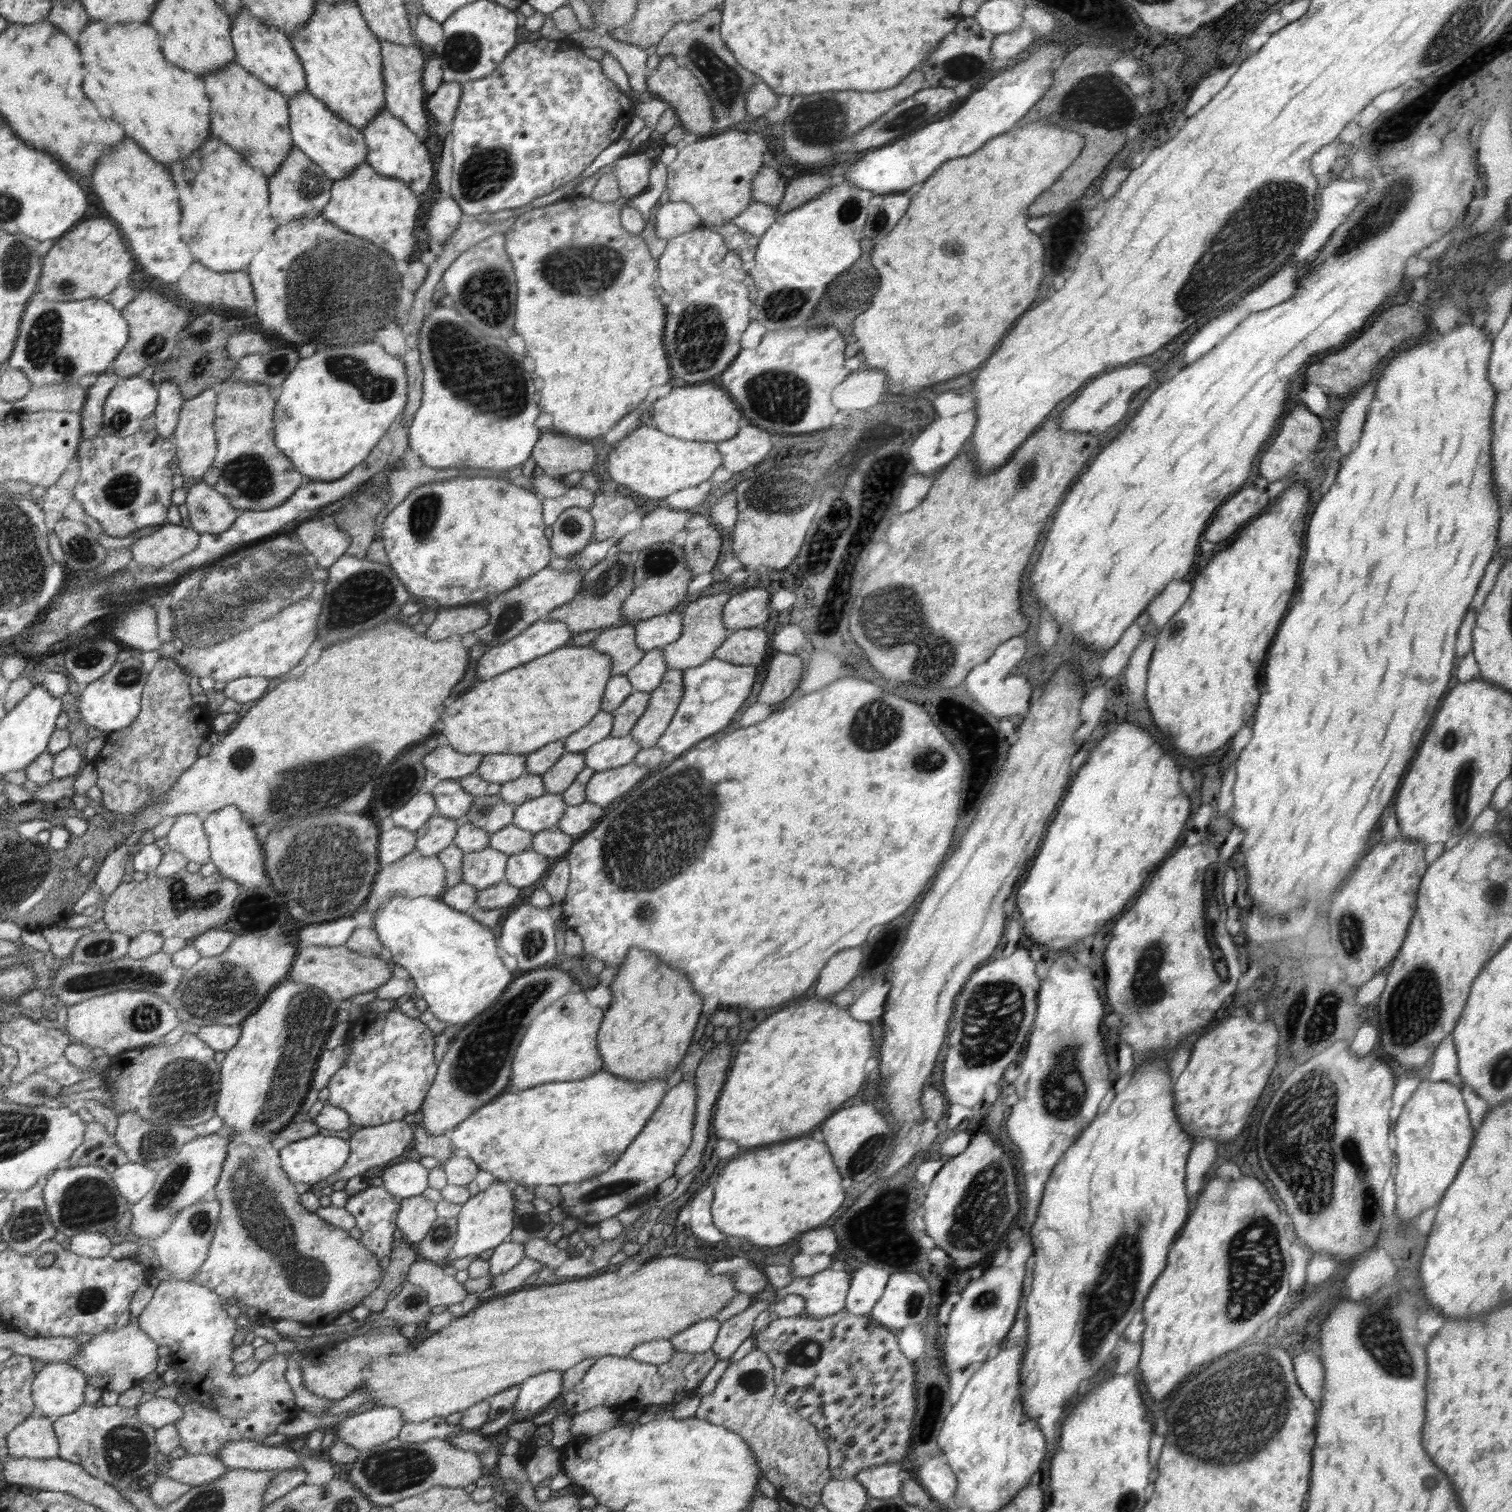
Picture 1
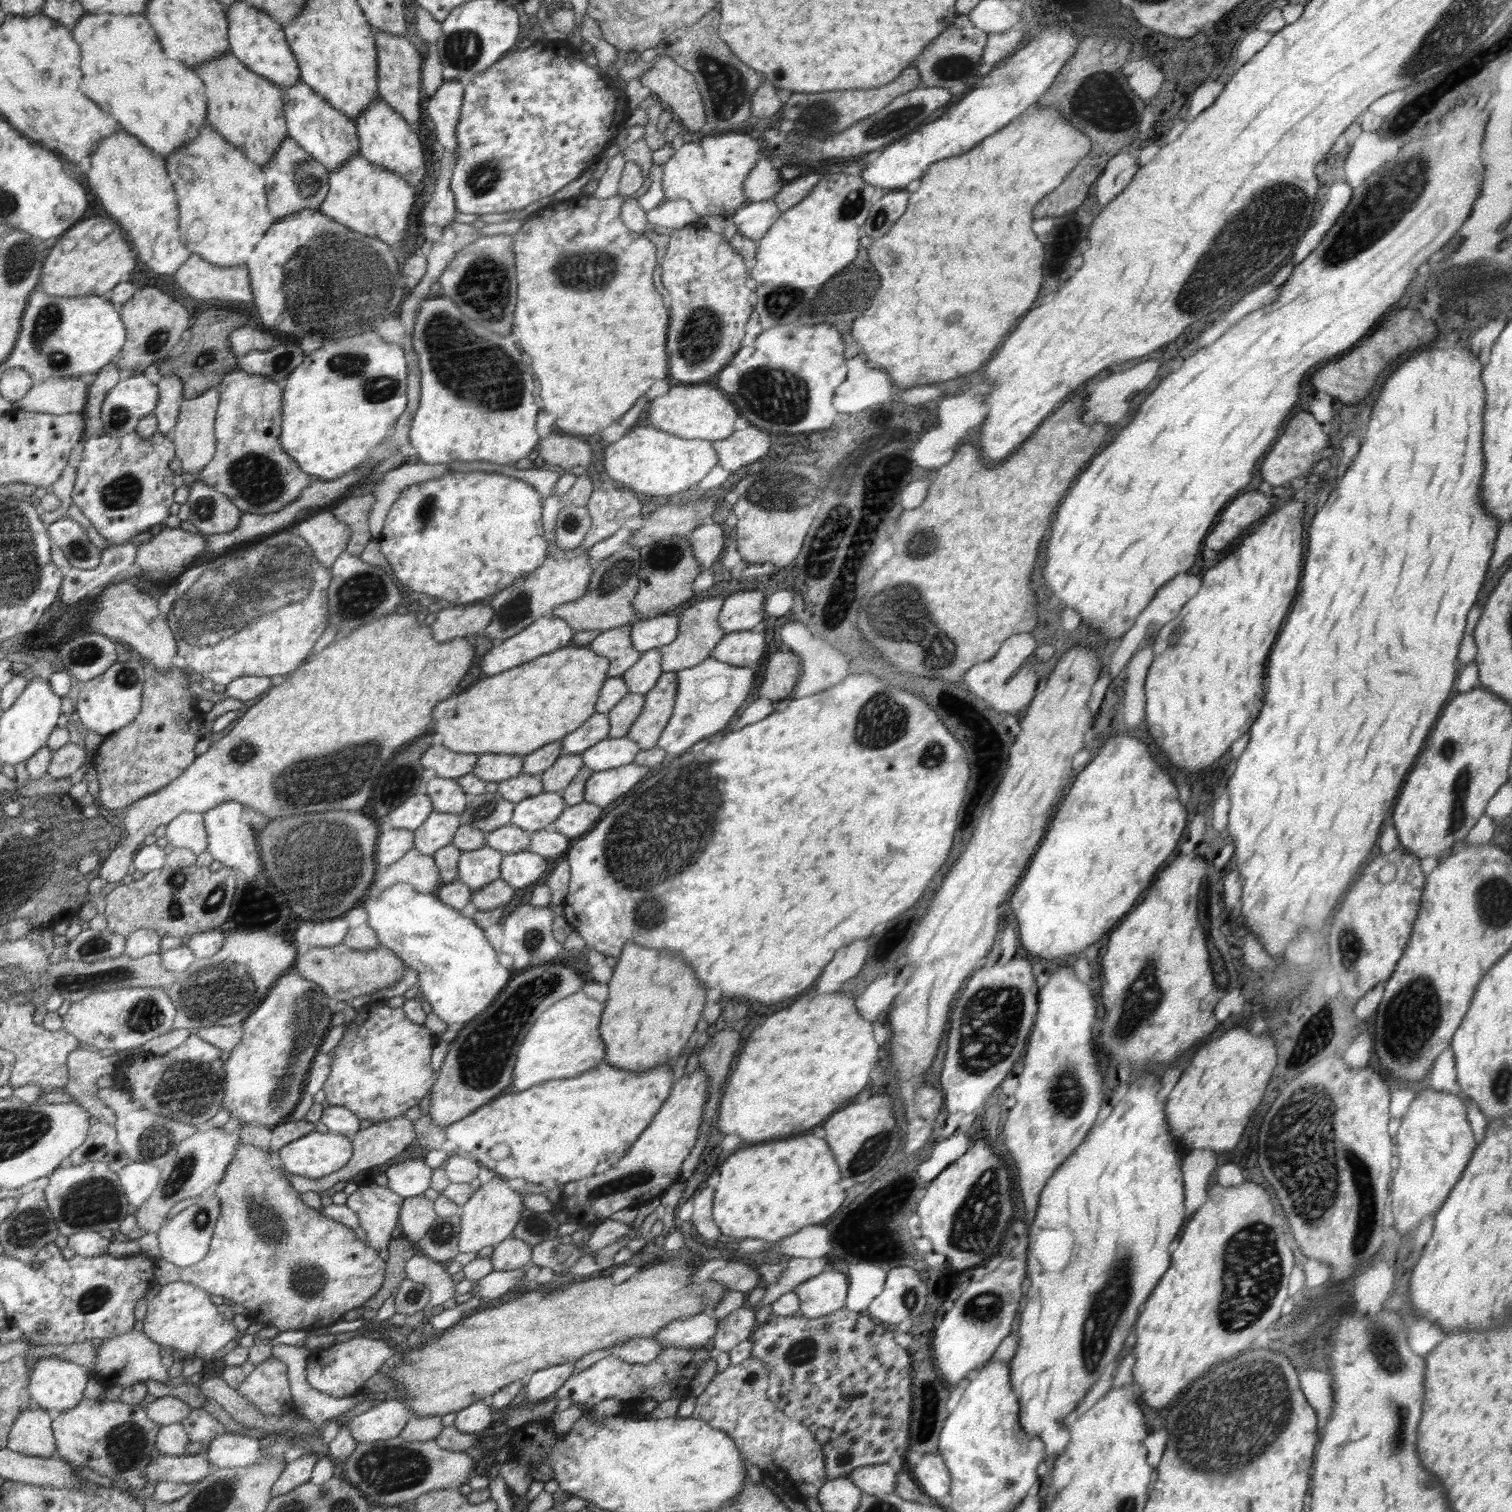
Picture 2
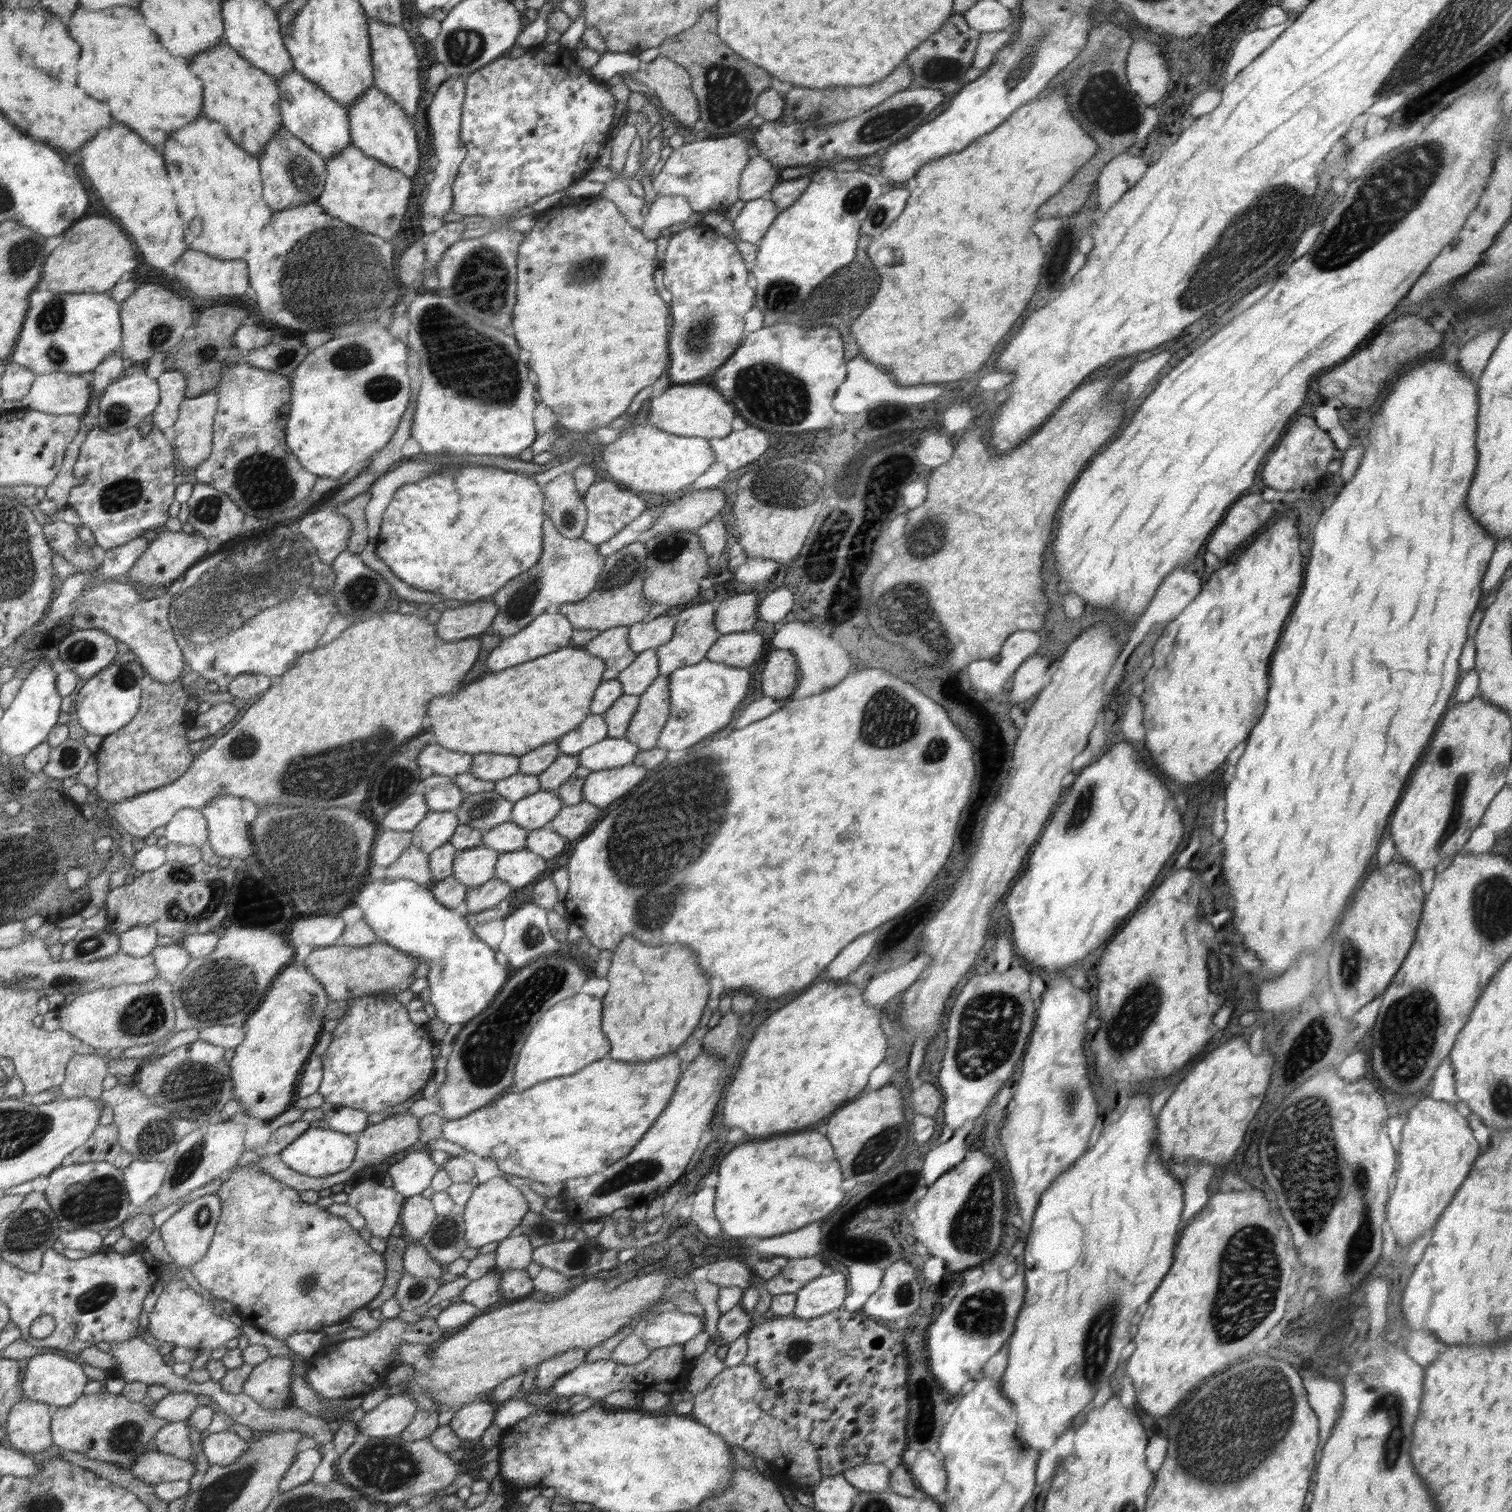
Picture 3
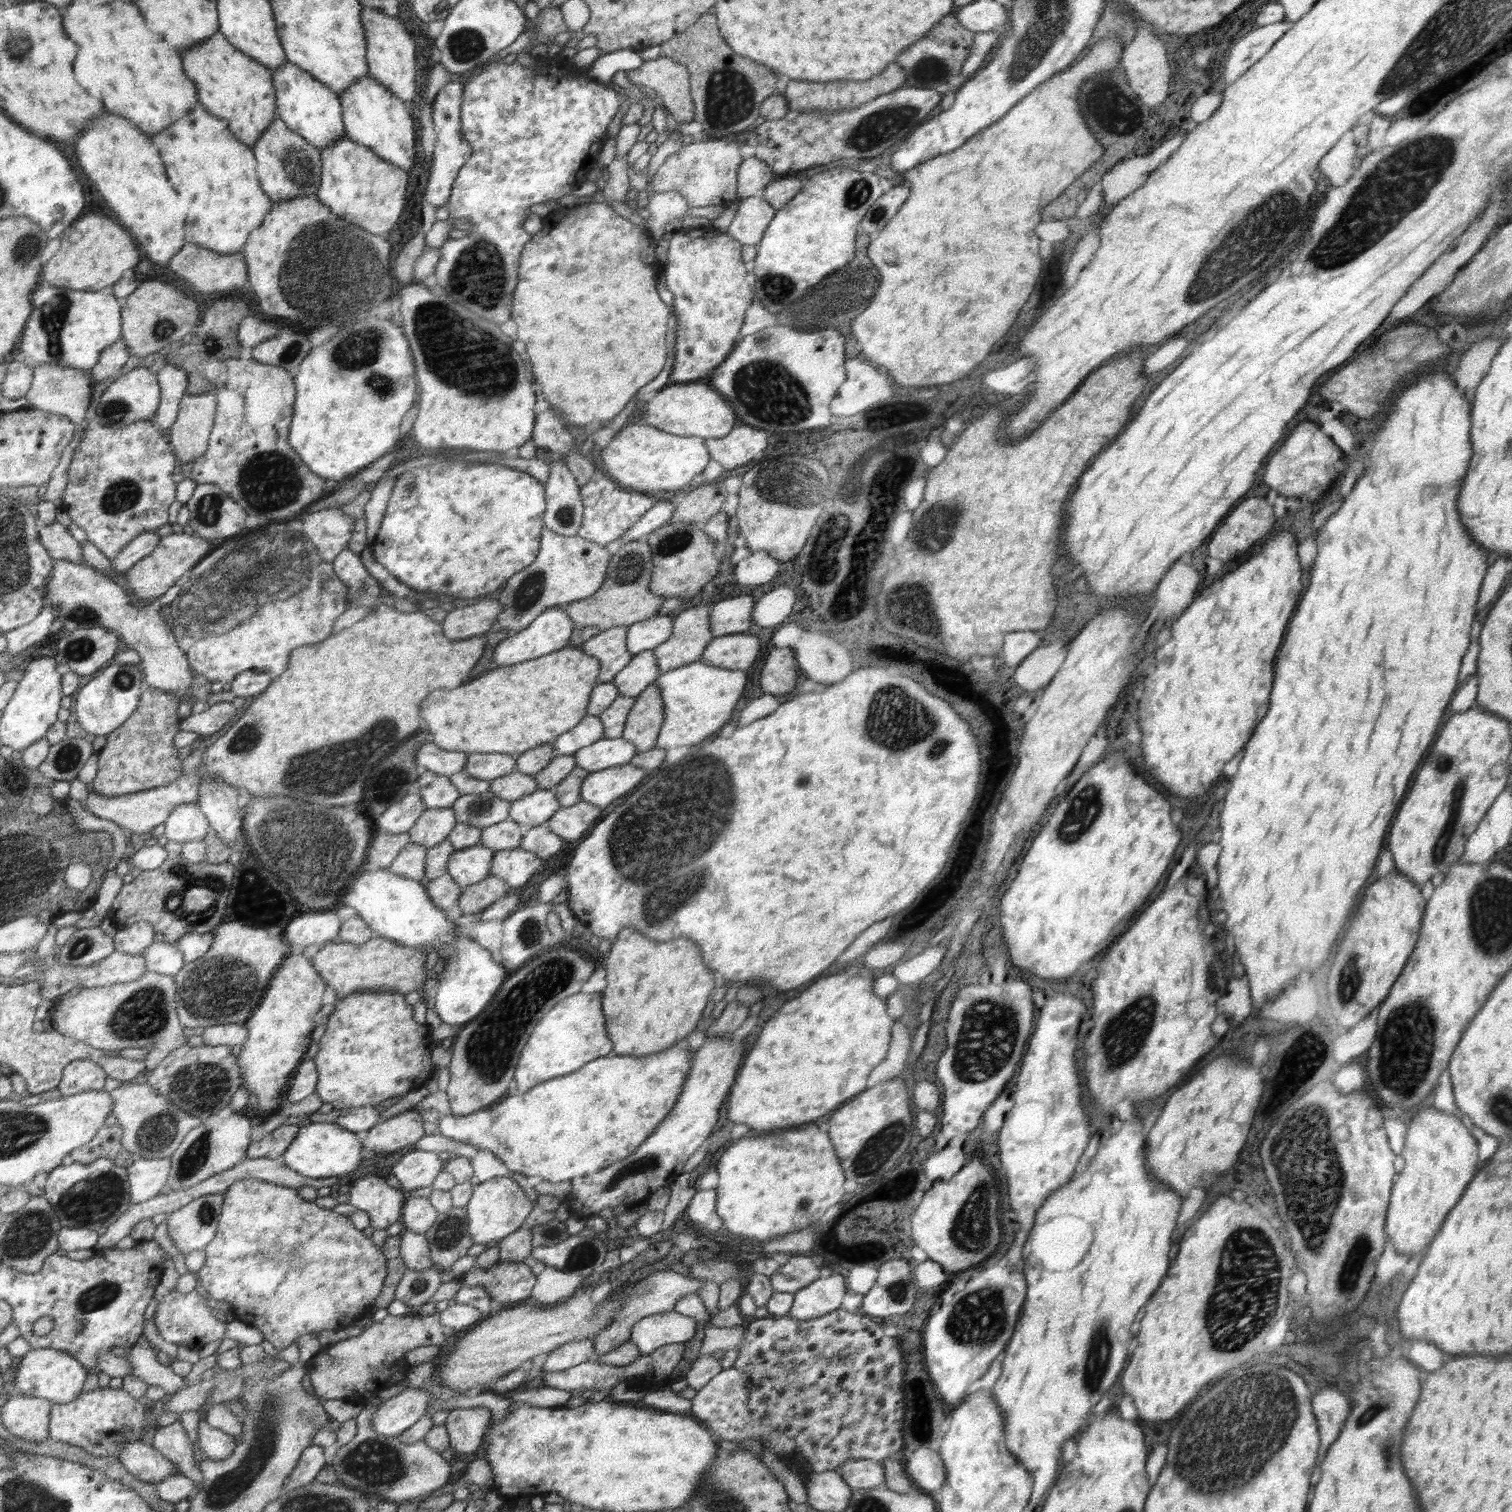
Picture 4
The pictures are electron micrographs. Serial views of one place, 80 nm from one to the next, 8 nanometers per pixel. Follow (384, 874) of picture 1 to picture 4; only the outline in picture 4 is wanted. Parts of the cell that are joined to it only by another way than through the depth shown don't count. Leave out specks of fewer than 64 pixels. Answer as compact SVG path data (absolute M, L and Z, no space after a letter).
M408 843L392 861L388 870L424 882L427 849L422 845Z

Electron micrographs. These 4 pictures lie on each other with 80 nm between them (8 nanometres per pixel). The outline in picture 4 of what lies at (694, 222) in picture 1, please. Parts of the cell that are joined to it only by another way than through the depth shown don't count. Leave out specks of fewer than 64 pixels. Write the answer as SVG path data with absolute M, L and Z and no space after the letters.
M675 190L655 193L645 206L650 218L643 226L648 229L648 234L652 234L657 240L664 237L665 224L684 216L689 208L687 200Z

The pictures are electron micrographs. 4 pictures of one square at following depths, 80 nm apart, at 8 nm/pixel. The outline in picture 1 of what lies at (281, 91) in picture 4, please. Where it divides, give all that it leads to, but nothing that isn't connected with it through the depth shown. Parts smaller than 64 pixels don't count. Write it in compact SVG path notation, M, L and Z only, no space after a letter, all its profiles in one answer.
M306 90L288 97L288 102L291 137L296 148L321 166L324 174L327 174L332 182L347 177L347 174L351 174L358 165L367 162L368 144L363 138L363 131L341 119L324 101L317 99Z

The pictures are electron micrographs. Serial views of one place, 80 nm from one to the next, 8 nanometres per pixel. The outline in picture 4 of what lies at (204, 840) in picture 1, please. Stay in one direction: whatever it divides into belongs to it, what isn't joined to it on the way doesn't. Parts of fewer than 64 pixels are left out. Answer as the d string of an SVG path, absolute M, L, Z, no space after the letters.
M184 803L172 810L172 814L163 822L163 835L174 842L205 840L208 821L198 804Z

